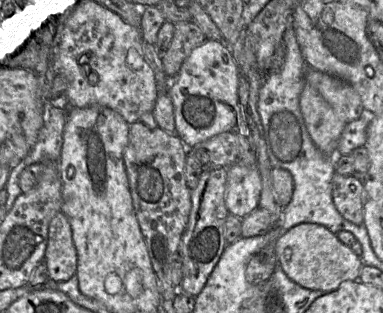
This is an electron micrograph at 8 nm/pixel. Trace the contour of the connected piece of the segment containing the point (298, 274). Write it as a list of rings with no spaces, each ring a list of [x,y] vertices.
[[[300,223],[288,229],[274,243],[278,263],[285,274],[298,285],[324,293],[337,289],[345,281],[357,280],[363,266],[349,246],[326,227],[315,223]]]

